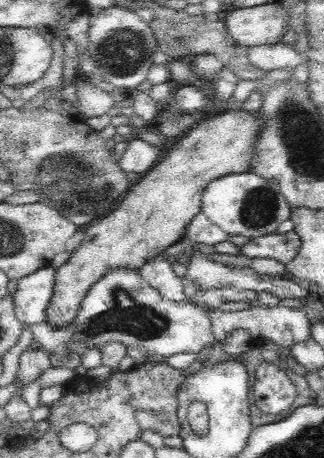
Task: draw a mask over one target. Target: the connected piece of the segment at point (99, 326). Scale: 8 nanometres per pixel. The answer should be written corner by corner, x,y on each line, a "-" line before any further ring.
110,271
98,281
82,301
75,325
63,330
50,328
45,321
31,327
34,338
49,354
68,357
76,353
81,358
92,347
101,348
108,341
117,341
138,348
143,353
170,357
178,353
199,353
216,337
211,331
211,318
206,310
186,302
166,300
150,286
139,271

